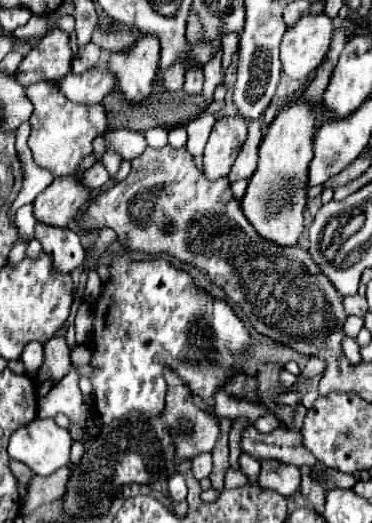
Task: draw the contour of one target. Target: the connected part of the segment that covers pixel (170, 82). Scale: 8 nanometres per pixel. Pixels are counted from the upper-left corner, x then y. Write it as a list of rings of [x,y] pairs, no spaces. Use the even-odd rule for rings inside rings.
[[[174,65],[164,73],[164,85],[168,91],[180,91],[182,89],[184,71],[186,71],[186,65]]]

